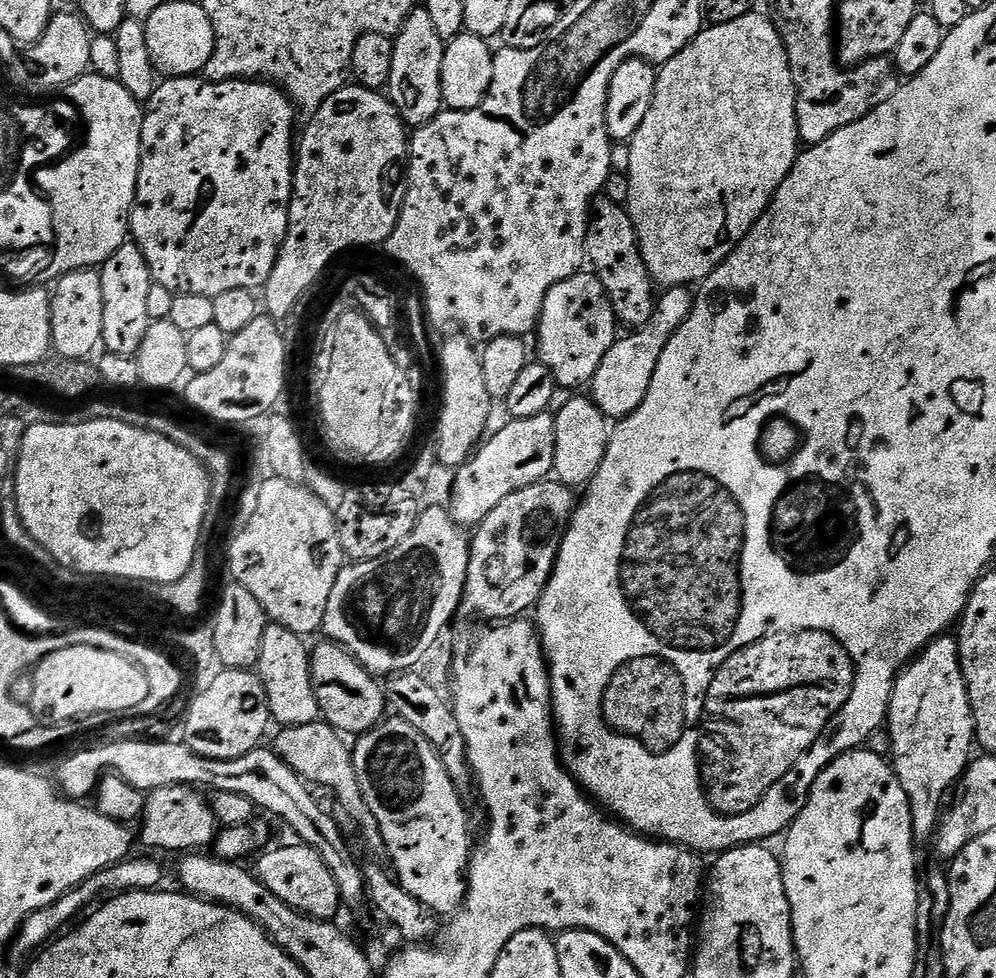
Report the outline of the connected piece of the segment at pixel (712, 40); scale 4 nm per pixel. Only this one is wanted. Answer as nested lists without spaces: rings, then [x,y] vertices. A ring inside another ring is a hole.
[[[749,14],[742,18],[734,18],[725,24],[705,27],[682,51],[674,54],[674,58],[667,60],[659,69],[656,78],[656,93],[650,106],[650,114],[646,114],[646,122],[642,122],[639,130],[632,135],[630,141],[632,153],[628,156],[626,167],[630,180],[630,196],[626,207],[632,215],[636,232],[640,235],[642,258],[657,285],[696,286],[703,282],[744,241],[750,229],[764,217],[764,213],[768,211],[772,199],[776,196],[776,191],[790,174],[796,157],[802,151],[796,117],[796,83],[790,70],[784,39],[769,17],[767,20],[764,16],[756,15]]]

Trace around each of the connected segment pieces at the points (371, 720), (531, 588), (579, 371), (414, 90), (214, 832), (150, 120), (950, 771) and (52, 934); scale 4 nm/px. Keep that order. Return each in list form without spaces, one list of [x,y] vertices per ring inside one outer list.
[[[322,640],[316,648],[311,649],[310,655],[312,684],[325,721],[348,736],[365,735],[379,727],[385,719],[388,698],[383,685],[376,682],[377,677],[365,670],[355,656],[335,641]]]
[[[549,478],[510,494],[510,498],[502,498],[502,502],[494,506],[494,510],[475,529],[476,537],[473,535],[470,540],[472,558],[462,601],[465,613],[481,616],[484,622],[503,622],[523,617],[527,608],[537,607],[540,595],[556,568],[556,558],[568,523],[578,507],[578,496],[572,492],[575,491],[569,485]]]
[[[581,270],[575,276],[558,282],[546,294],[534,333],[535,339],[540,339],[539,363],[550,369],[561,389],[587,385],[599,371],[606,354],[615,346],[618,339],[616,328],[616,311],[606,286],[599,276]]]
[[[421,6],[412,13],[409,21],[395,37],[396,53],[392,67],[393,89],[400,88],[404,95],[402,108],[409,117],[416,119],[417,125],[428,124],[445,111],[444,86],[442,84],[442,68],[444,66],[445,41],[434,30],[432,18],[427,7]]]
[[[187,784],[155,788],[147,793],[140,832],[138,828],[139,839],[140,836],[144,839],[146,847],[161,848],[164,852],[188,854],[193,850],[207,849],[204,847],[207,844],[209,847],[218,835],[218,823],[209,801],[199,794],[195,787]]]
[[[178,76],[157,83],[150,107],[144,113],[140,173],[136,187],[136,202],[132,205],[130,236],[142,250],[152,271],[153,281],[166,286],[174,294],[189,292],[190,294],[206,294],[213,298],[226,294],[226,290],[263,289],[280,258],[284,240],[288,237],[288,215],[292,206],[293,189],[296,187],[297,153],[294,151],[294,137],[297,135],[297,105],[283,88],[261,79],[217,82],[196,76]]]
[[[955,635],[937,636],[897,675],[892,686],[892,701],[888,703],[886,729],[892,739],[890,763],[910,802],[912,833],[917,845],[931,845],[935,841],[936,829],[946,804],[944,795],[957,787],[973,759],[972,748],[976,744],[974,710],[970,706],[970,694],[960,665],[960,646]]]
[[[139,854],[133,855],[131,858],[117,864],[112,864],[109,868],[98,870],[98,874],[86,878],[86,882],[82,882],[78,887],[70,889],[66,894],[62,894],[62,898],[58,898],[58,902],[54,902],[42,910],[34,910],[34,914],[28,916],[15,937],[14,943],[11,945],[11,948],[13,947],[12,952],[16,956],[24,956],[27,952],[32,951],[32,953],[35,953],[37,950],[43,949],[53,938],[59,937],[81,915],[79,912],[83,908],[89,907],[88,909],[91,909],[97,901],[107,897],[109,894],[151,892],[159,889],[163,885],[160,884],[163,880],[163,866],[158,861],[151,860],[148,856],[139,856]]]

